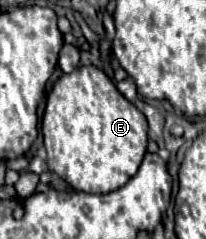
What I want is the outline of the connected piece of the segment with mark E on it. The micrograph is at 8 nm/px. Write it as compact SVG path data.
M88 65L54 83L42 117L42 137L52 173L78 191L110 193L136 175L146 153L148 123L106 73Z

